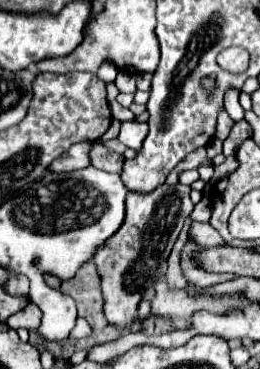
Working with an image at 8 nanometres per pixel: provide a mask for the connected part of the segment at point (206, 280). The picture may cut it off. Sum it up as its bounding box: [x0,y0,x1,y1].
[181,239,233,285]

